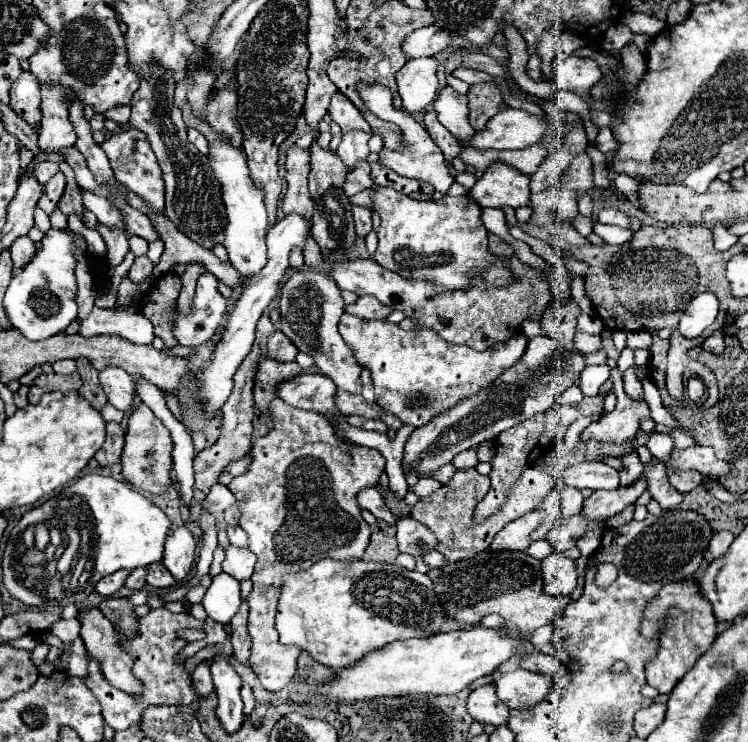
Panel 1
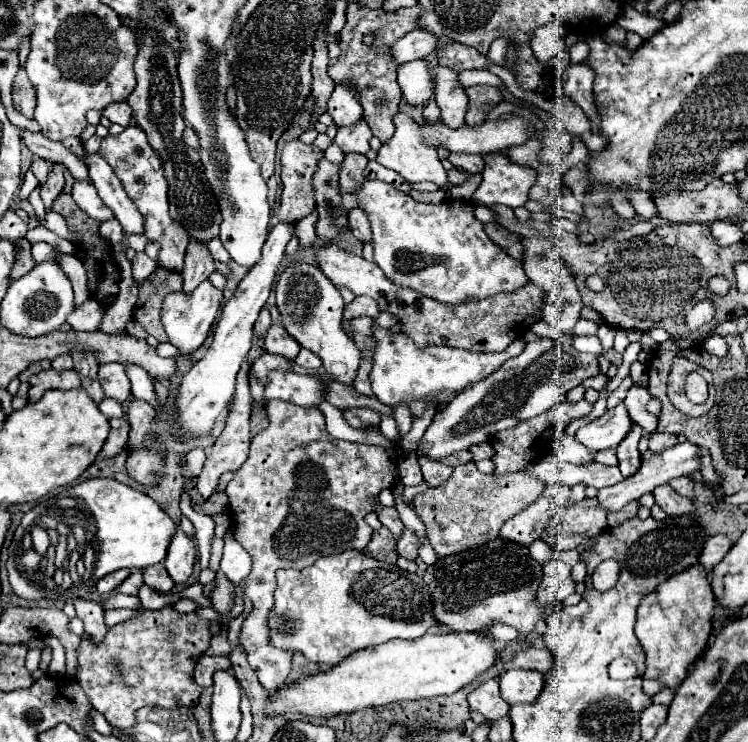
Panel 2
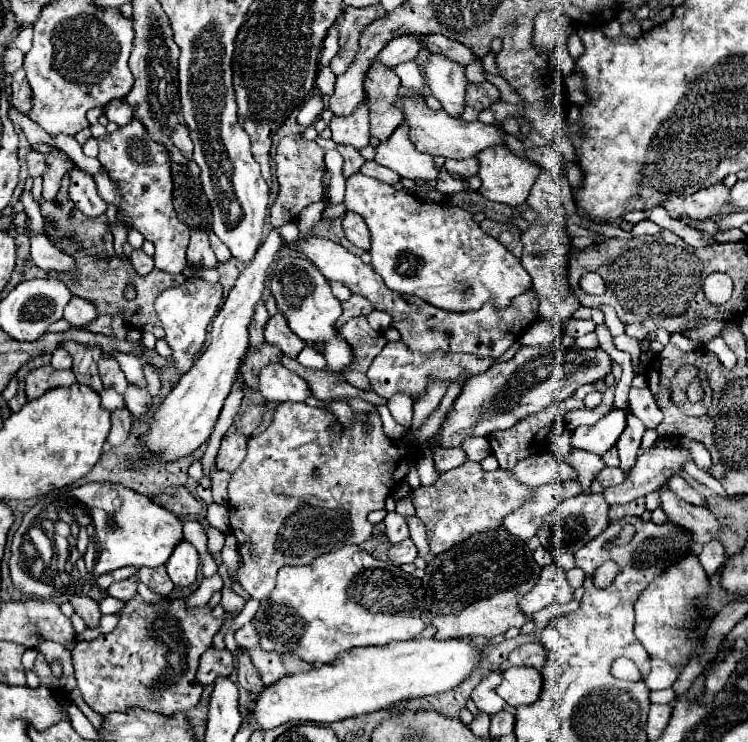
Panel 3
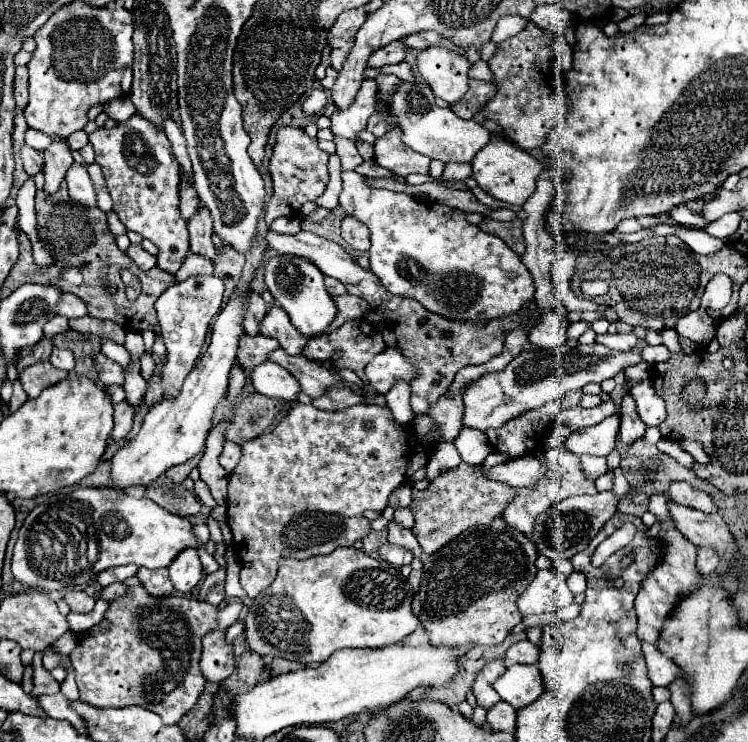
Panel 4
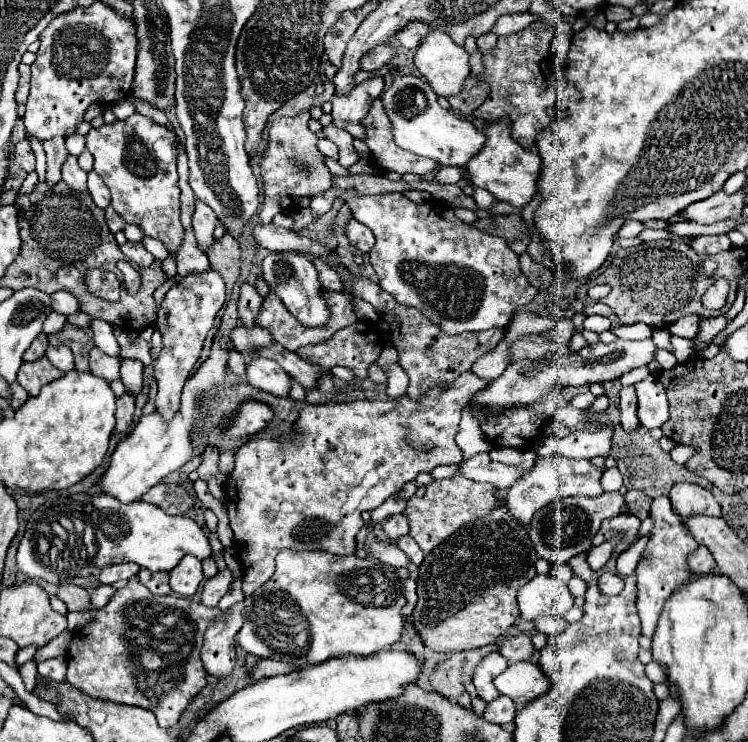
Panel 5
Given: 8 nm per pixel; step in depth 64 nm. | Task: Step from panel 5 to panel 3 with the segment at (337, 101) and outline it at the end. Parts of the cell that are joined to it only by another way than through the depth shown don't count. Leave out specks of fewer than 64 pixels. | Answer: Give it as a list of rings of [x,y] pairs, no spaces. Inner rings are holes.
[[[364,102],[356,108],[352,118],[332,118],[330,122],[332,140],[338,146],[352,146],[362,150],[370,144],[370,126],[368,126],[368,106]]]

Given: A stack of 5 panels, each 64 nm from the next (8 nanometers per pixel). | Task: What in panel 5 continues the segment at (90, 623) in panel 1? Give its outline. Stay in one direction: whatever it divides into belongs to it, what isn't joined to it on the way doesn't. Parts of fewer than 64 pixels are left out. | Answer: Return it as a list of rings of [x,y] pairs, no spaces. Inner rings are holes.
[[[60,584],[58,598],[62,602],[66,602],[68,610],[74,610],[74,612],[88,610],[88,606],[90,606],[90,594],[84,588],[78,588],[72,584]]]

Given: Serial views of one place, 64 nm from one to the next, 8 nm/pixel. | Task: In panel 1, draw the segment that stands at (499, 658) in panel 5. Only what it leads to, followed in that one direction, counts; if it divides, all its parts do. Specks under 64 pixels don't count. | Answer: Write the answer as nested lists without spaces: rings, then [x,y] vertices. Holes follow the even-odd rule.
[[[494,684],[476,688],[468,698],[468,714],[480,724],[502,726],[508,722],[508,706],[496,698]]]

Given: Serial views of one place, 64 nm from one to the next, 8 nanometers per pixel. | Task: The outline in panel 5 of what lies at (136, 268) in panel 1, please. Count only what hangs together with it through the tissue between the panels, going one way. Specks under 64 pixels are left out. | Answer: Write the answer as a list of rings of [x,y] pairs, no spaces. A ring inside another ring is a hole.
[[[126,242],[124,246],[120,246],[122,248],[122,252],[126,254],[126,256],[130,256],[130,260],[134,262],[134,264],[138,264],[140,268],[148,268],[148,266],[152,266],[152,262],[154,262],[154,256],[142,246],[142,242]]]

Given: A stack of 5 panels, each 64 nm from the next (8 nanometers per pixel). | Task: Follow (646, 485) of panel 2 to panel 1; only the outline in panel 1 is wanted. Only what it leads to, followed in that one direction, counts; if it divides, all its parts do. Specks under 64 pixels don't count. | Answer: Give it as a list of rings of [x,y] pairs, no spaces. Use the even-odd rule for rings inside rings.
[[[690,446],[680,454],[672,454],[672,466],[668,468],[668,474],[680,470],[698,470],[708,478],[720,478],[728,476],[732,462],[718,460],[712,446]],[[640,476],[632,486],[628,488],[616,488],[616,490],[596,490],[590,498],[584,500],[580,514],[586,520],[608,520],[614,514],[622,512],[626,506],[634,504],[636,498],[646,490],[644,476]]]

